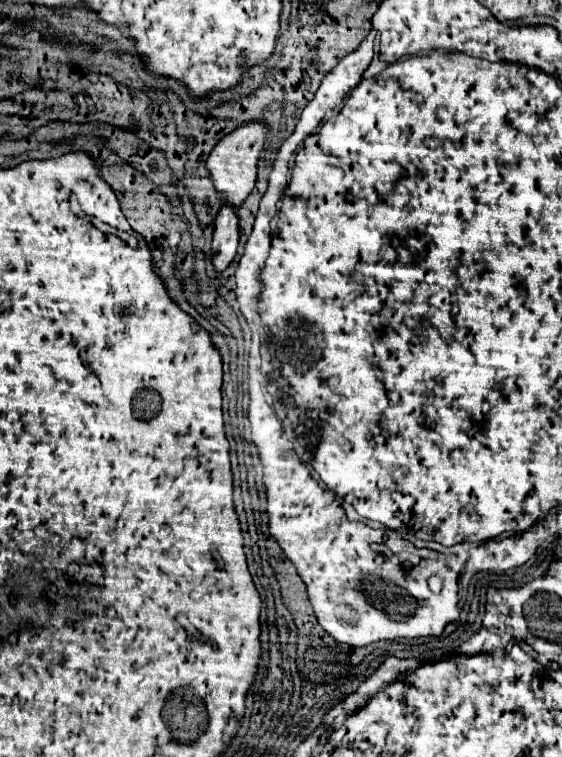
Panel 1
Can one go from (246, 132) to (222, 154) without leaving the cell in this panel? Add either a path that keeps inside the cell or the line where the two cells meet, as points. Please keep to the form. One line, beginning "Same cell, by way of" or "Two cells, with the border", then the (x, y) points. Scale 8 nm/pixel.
Same cell, by way of (232, 143)

